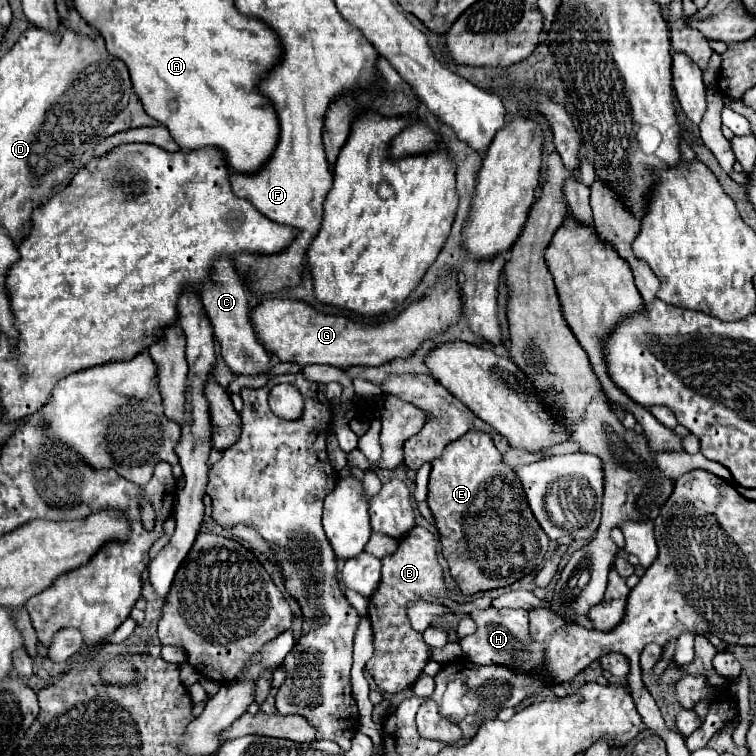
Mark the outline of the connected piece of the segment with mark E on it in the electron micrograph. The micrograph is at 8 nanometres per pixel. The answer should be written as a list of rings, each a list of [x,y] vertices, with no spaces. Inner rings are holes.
[[[466,432],[432,460],[428,506],[436,520],[442,556],[462,594],[510,586],[544,562],[550,540],[534,520],[516,472],[504,464],[484,432]]]

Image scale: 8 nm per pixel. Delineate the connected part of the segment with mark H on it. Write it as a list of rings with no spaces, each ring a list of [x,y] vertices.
[[[472,610],[470,616],[476,620],[476,632],[466,636],[460,646],[468,660],[474,664],[508,664],[508,668],[518,668],[524,672],[538,672],[542,666],[544,648],[530,640],[528,612],[526,610]]]

